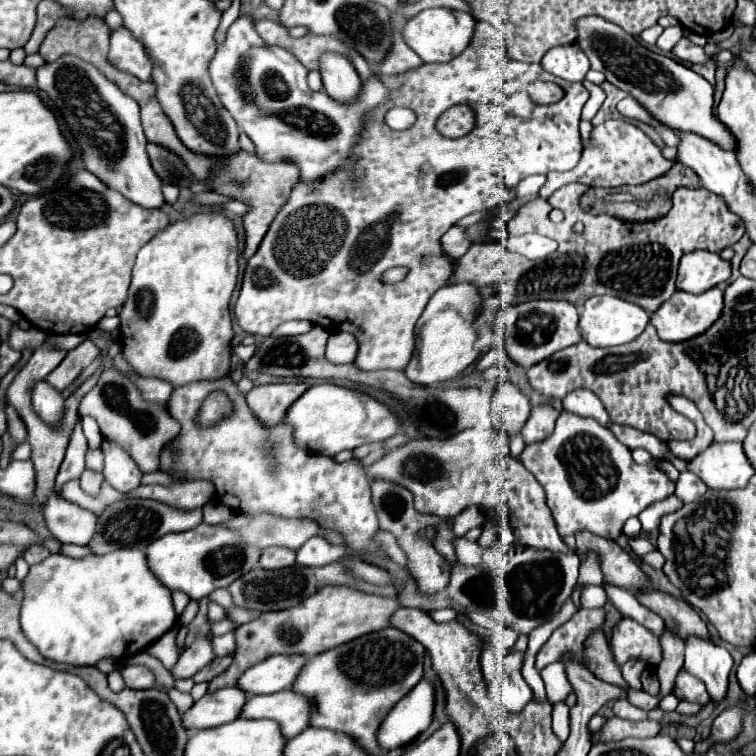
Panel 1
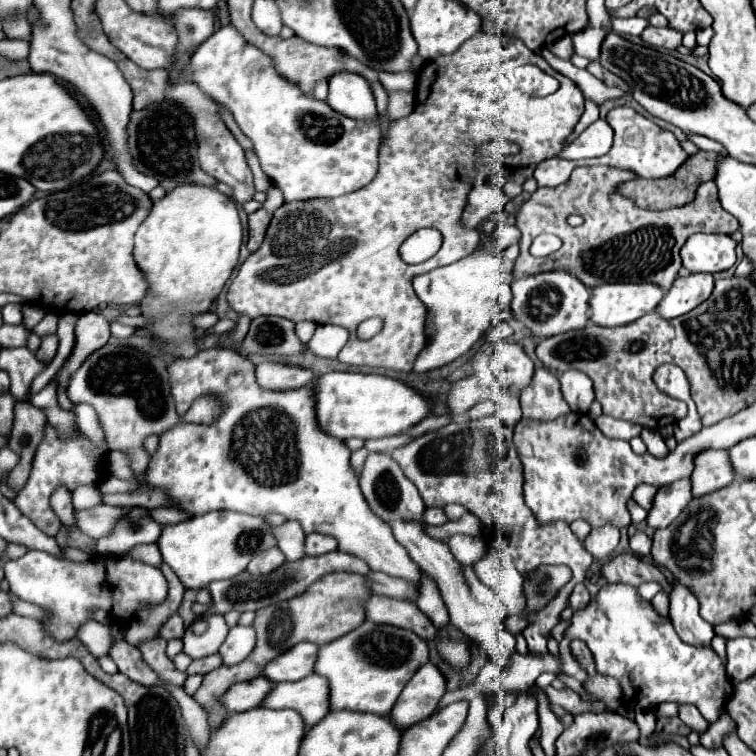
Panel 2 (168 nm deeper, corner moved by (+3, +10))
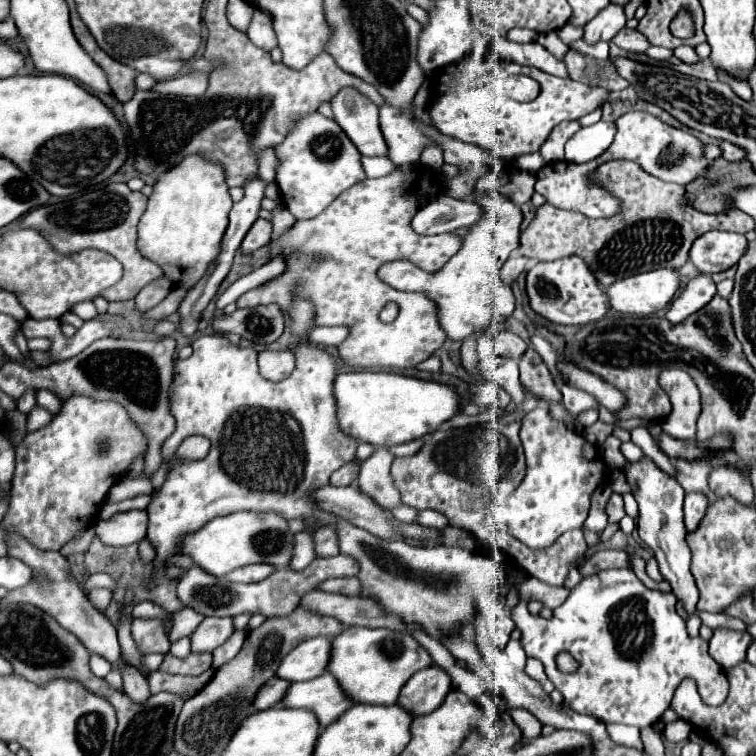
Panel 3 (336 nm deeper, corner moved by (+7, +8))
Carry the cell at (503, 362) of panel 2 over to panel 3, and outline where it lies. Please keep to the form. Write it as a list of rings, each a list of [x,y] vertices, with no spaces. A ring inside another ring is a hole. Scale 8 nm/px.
[[[499,331],[495,335],[495,353],[501,357],[521,359],[525,349],[527,349],[527,343],[511,331]]]

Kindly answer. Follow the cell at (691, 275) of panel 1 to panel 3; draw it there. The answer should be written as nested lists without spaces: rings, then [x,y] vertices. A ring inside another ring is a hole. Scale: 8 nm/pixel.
[[[709,231],[697,237],[689,251],[689,261],[699,273],[711,275],[729,269],[739,261],[747,247],[747,239],[739,233]]]

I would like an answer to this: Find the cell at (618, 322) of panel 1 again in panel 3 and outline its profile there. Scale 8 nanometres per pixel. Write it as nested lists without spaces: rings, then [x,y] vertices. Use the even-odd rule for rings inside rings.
[[[659,269],[659,271],[649,271],[649,273],[641,273],[635,277],[627,277],[621,279],[617,283],[613,283],[605,293],[609,297],[609,309],[617,311],[617,313],[629,313],[629,315],[653,315],[657,311],[661,311],[677,293],[679,289],[679,281],[681,275],[671,271],[671,269]]]

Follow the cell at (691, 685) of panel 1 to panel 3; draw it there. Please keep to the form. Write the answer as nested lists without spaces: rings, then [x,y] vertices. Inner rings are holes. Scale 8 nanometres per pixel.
[[[609,569],[597,575],[585,577],[577,587],[573,587],[569,599],[553,611],[551,619],[541,619],[529,615],[527,603],[519,603],[511,609],[509,617],[521,629],[521,647],[527,657],[539,659],[545,667],[547,679],[565,697],[565,705],[577,713],[591,715],[603,723],[623,723],[633,727],[647,727],[657,723],[657,719],[669,707],[675,689],[683,679],[693,679],[703,703],[709,707],[719,707],[727,699],[729,683],[723,667],[709,655],[707,641],[701,637],[689,637],[683,617],[675,609],[673,593],[659,593],[647,589],[633,569]],[[569,651],[581,667],[575,673],[561,673],[555,663],[555,655]]]

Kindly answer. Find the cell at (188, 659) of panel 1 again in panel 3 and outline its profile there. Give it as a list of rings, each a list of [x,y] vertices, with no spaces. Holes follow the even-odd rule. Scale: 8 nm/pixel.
[[[203,619],[197,631],[193,631],[191,651],[193,653],[211,653],[233,633],[233,619]]]

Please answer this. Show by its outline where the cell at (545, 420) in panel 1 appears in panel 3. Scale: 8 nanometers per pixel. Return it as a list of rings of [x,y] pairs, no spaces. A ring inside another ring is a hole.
[[[525,351],[525,355],[519,359],[519,371],[521,385],[525,387],[527,395],[533,395],[545,403],[561,403],[561,391],[553,383],[553,377],[537,355],[537,351]]]

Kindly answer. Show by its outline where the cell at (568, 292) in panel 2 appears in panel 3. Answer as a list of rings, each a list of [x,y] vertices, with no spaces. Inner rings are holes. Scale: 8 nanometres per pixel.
[[[563,257],[549,263],[537,263],[525,275],[525,291],[529,297],[529,307],[557,325],[585,325],[603,319],[609,311],[607,295],[599,287],[597,279],[589,267],[579,257]]]

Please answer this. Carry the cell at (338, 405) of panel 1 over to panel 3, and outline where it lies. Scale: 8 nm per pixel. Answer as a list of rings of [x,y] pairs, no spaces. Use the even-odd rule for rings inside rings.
[[[339,373],[333,383],[333,393],[339,429],[375,447],[391,447],[421,439],[459,411],[459,397],[453,387],[397,373]]]

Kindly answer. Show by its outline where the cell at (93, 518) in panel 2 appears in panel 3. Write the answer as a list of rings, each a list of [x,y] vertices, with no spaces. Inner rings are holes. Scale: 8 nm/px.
[[[125,511],[117,513],[111,519],[97,519],[95,533],[105,545],[121,547],[139,543],[145,539],[147,531],[147,511]]]

